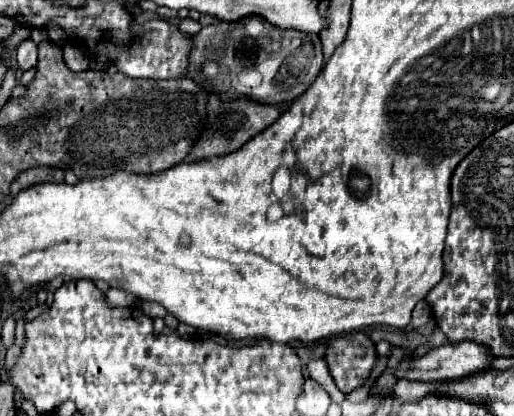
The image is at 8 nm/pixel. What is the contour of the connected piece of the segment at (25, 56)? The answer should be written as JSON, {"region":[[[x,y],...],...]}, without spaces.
{"region":[[[23,40],[17,48],[17,66],[21,70],[29,70],[37,64],[37,44],[33,40]]]}

